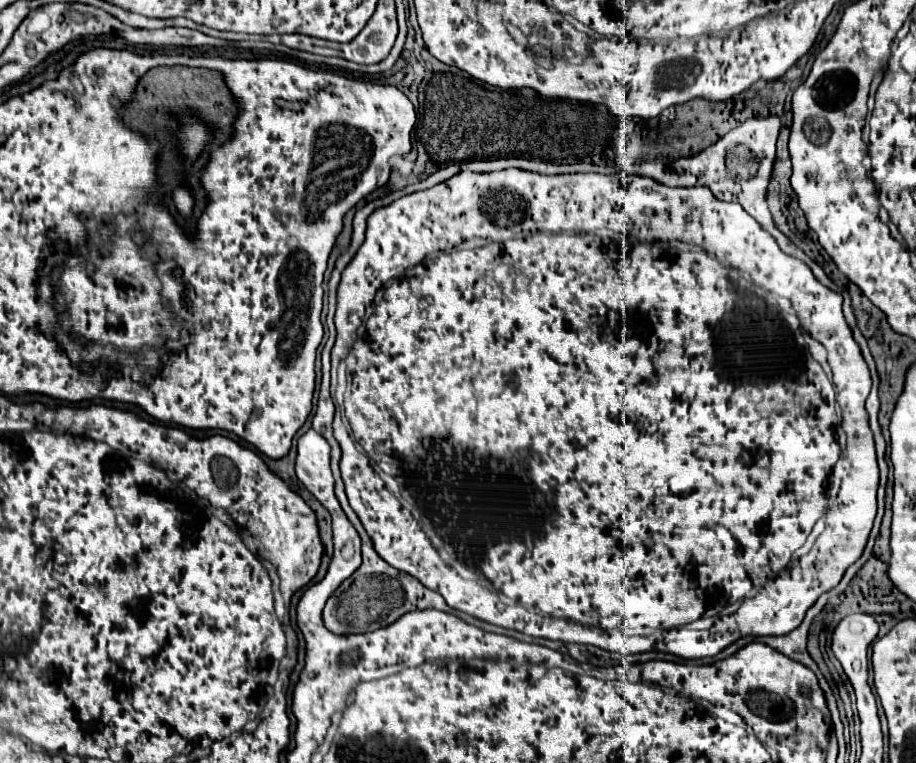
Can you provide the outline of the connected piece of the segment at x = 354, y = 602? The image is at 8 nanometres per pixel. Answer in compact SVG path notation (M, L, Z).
M363 563L355 575L345 579L337 591L327 599L323 609L323 623L329 631L335 635L351 635L351 633L369 633L377 631L381 627L391 625L401 615L417 609L439 609L445 613L451 613L453 609L445 603L441 595L435 591L429 591L427 587L421 587L417 579L411 577L411 585L401 585L399 581L401 571L393 571L389 563Z

